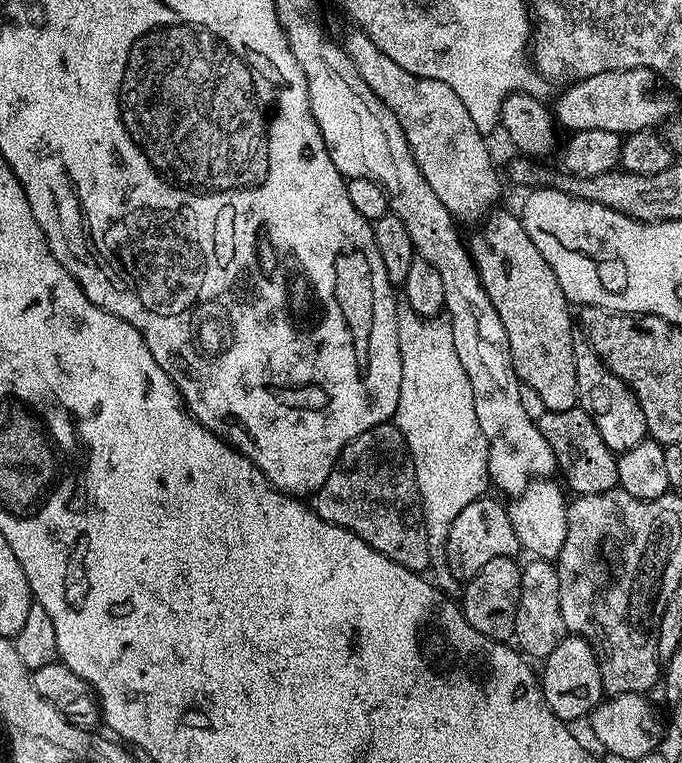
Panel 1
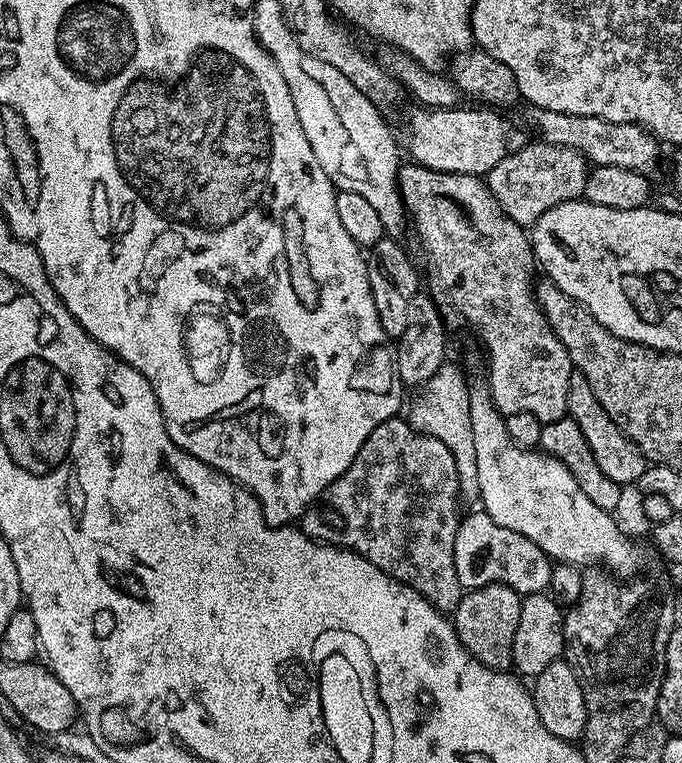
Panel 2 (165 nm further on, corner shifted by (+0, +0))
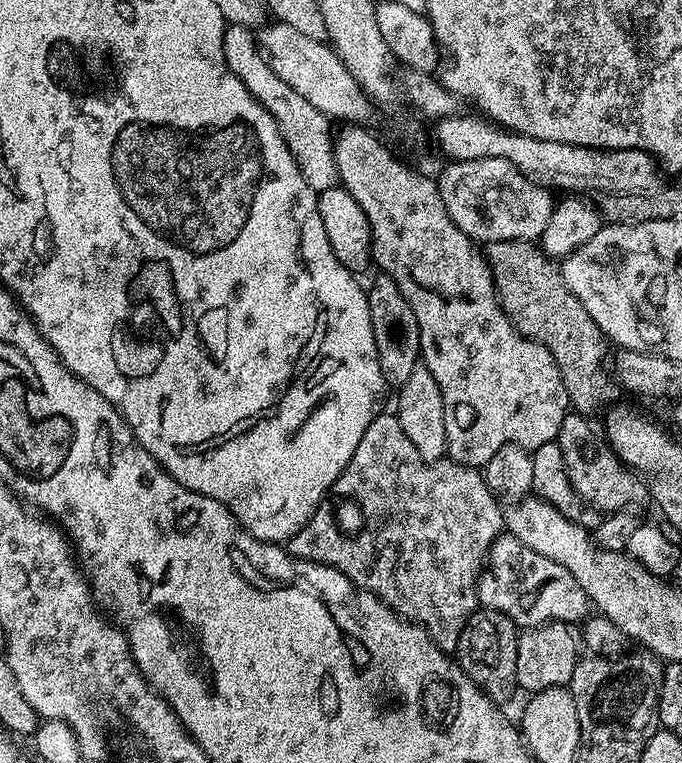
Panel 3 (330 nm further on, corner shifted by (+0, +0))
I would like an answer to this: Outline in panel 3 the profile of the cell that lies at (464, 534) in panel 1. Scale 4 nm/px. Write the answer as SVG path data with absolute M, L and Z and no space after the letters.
M507 534L500 535L490 546L480 581L476 583L476 598L483 607L506 614L520 630L554 623L572 626L590 612L588 596L566 566L550 562L550 558Z

